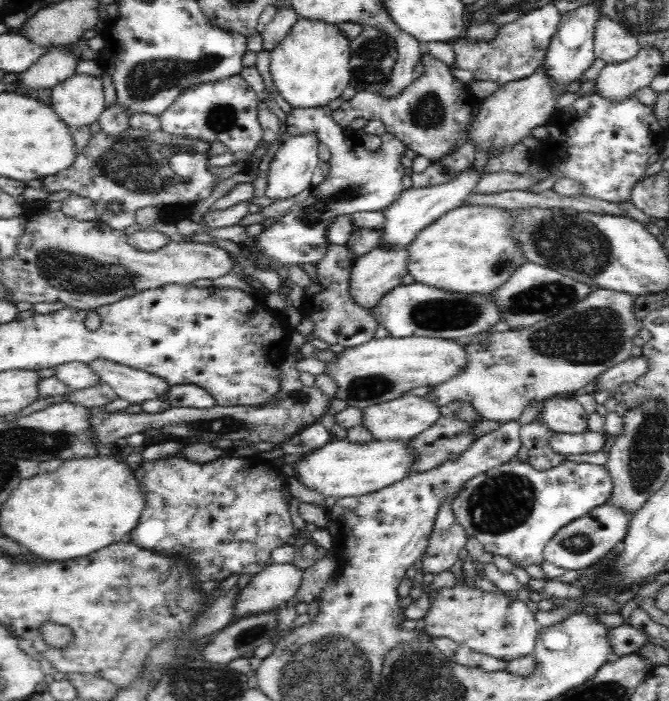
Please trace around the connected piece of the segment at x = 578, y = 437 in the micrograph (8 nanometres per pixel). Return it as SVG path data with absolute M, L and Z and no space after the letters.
M586 430L582 434L553 433L548 440L556 454L596 454L604 446L604 432Z

